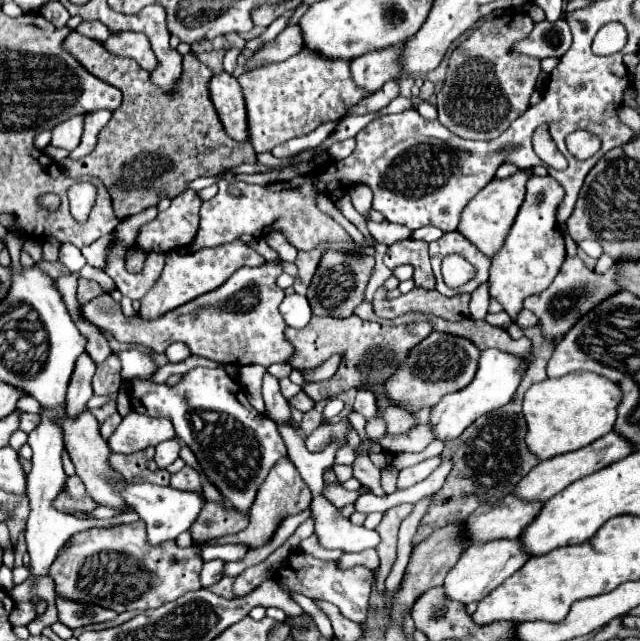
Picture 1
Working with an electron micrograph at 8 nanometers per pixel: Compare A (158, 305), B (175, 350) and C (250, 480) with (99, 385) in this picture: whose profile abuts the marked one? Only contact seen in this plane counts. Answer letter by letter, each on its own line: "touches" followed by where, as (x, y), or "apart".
A: apart
B: apart
C: touches (120, 366)

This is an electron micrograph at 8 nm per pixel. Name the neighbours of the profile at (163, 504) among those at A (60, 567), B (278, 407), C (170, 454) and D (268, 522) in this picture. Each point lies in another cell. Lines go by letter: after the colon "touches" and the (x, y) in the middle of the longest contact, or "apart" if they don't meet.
A: touches (147, 537)
B: apart
C: apart
D: apart

